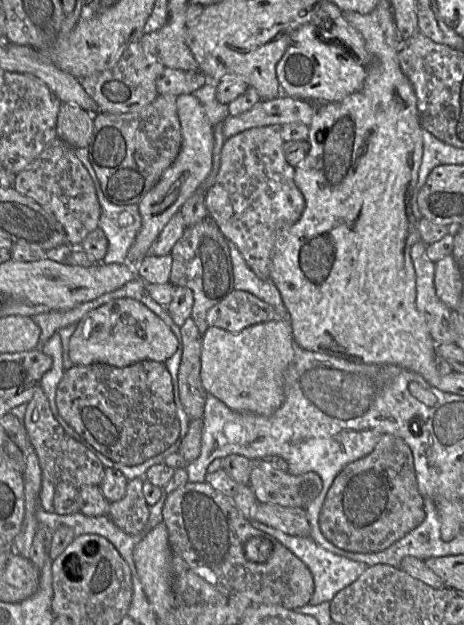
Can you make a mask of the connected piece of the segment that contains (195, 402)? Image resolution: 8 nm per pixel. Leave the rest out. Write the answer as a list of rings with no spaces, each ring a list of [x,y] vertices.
[[[189,317],[180,327],[182,358],[178,370],[179,398],[190,421],[203,418],[207,391],[201,382],[202,334]]]

